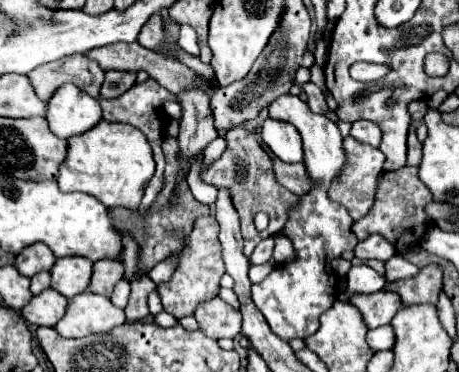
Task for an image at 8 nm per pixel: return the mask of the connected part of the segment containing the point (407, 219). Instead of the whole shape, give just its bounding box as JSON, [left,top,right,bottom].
[353,166,433,254]

